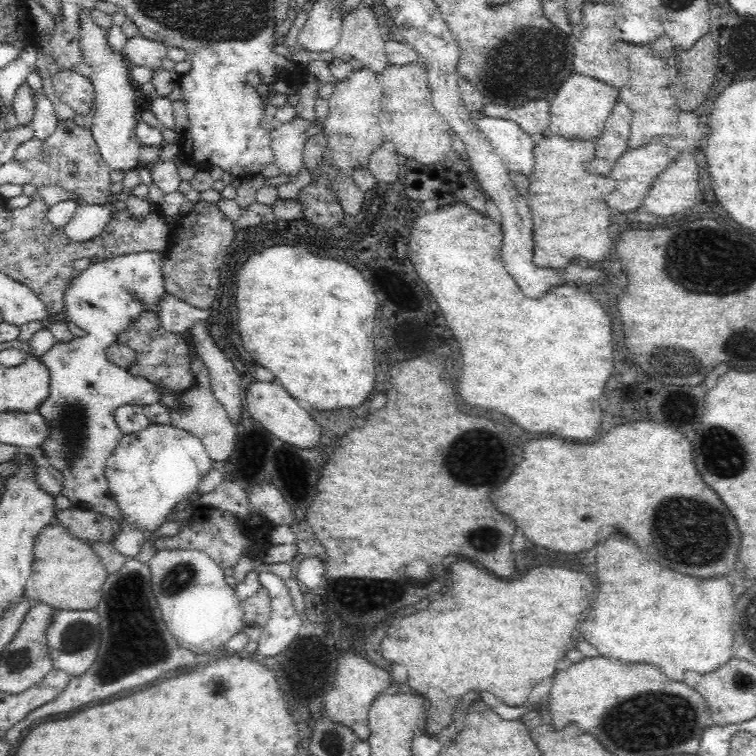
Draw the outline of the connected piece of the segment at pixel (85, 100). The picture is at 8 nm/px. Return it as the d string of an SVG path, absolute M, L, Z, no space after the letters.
M62 69L51 79L60 101L68 105L76 115L88 115L92 112L95 94L84 71Z

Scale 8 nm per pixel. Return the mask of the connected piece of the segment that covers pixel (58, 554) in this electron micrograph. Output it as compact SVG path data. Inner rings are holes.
M53 522L38 533L33 546L33 572L26 584L25 599L31 605L48 604L56 611L95 610L109 578L99 556L88 542L72 536L64 525Z

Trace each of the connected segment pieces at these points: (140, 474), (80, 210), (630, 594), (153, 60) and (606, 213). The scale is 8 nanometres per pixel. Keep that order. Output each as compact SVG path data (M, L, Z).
M150 424L140 432L123 435L118 446L108 457L105 468L110 490L115 496L119 513L123 516L116 538L112 542L113 545L128 559L134 559L144 543L149 540L150 533L169 520L171 508L177 502L186 500L198 488L200 480L210 469L212 469L212 459L205 445L187 430L176 428L171 424Z
M98 204L77 205L72 218L63 226L68 240L76 244L90 243L104 226L109 223L112 207L110 204L100 206Z
M614 532L606 540L598 542L596 556L596 578L600 582L598 596L582 616L582 636L606 658L618 658L622 662L646 662L658 666L668 678L682 680L686 670L708 674L718 670L726 660L732 658L734 644L734 590L724 576L716 578L694 578L672 572L658 562L646 560L636 544Z
M135 36L126 39L122 55L130 67L144 66L154 71L160 69L160 62L166 58L167 49L162 43Z
M547 134L535 143L535 170L528 176L526 199L534 218L532 262L538 268L564 268L576 256L600 262L612 250L612 240L608 238L610 210L602 196L596 194L596 188L582 182L588 176L588 162L595 158L594 147L593 140L568 140L554 134Z

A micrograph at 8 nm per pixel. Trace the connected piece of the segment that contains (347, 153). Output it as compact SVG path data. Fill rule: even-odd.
M367 66L353 70L345 81L337 83L331 95L327 100L328 117L319 121L319 127L322 127L328 140L328 150L323 160L350 175L354 166L367 165L372 150L387 140L378 124L382 99L379 75Z

